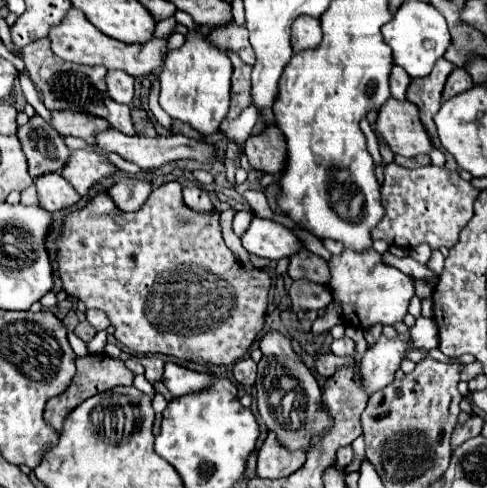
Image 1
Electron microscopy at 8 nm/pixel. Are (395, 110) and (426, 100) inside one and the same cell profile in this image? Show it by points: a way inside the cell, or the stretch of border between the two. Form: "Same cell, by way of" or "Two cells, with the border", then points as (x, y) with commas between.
Two cells, with the border (406, 100), (418, 106), (421, 122), (426, 127), (429, 136), (432, 136), (435, 148)

